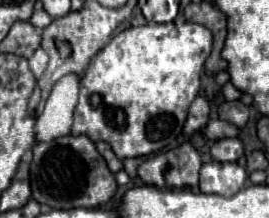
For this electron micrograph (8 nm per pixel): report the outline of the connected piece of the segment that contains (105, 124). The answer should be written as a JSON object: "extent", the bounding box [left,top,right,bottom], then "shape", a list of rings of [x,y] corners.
{"extent":[73,23,213,159],"shape":[[[149,23],[117,33],[81,77],[73,135],[107,141],[119,159],[163,151],[179,141],[187,109],[201,89],[201,69],[211,53],[213,33],[199,23]]]}

